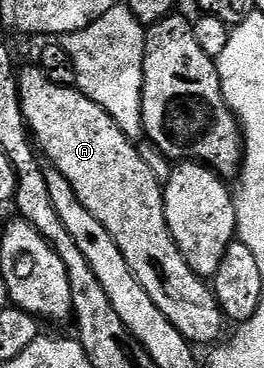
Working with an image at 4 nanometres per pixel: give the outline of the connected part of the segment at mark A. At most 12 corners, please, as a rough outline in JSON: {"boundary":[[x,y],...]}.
{"boundary":[[39,66],[17,93],[40,155],[171,326],[226,318],[169,232],[162,181],[111,114]]}

